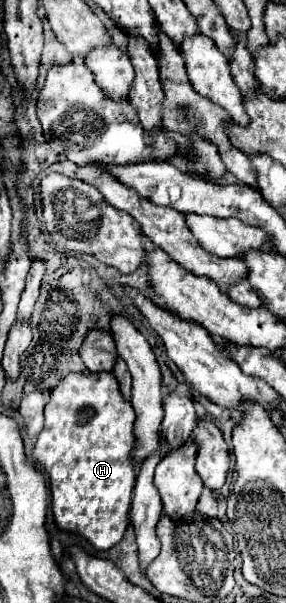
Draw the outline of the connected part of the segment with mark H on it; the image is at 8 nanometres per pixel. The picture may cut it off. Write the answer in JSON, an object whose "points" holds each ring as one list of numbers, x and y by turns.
{"points":[[74,373,52,391,44,409,44,429,34,445,34,461,50,477,52,513,58,529,80,535,94,549,108,551,124,535,136,473,130,465,134,447,134,409,122,399,112,373]]}

